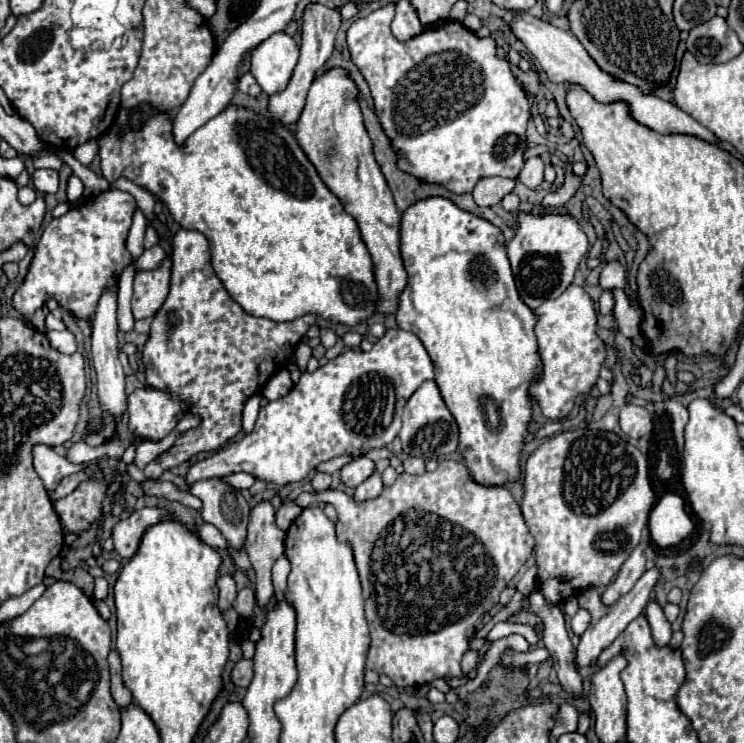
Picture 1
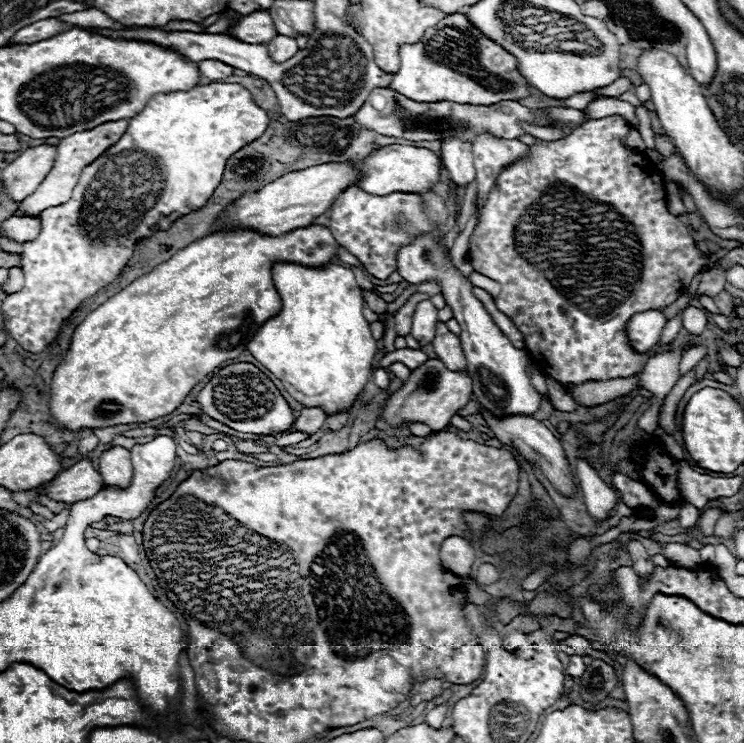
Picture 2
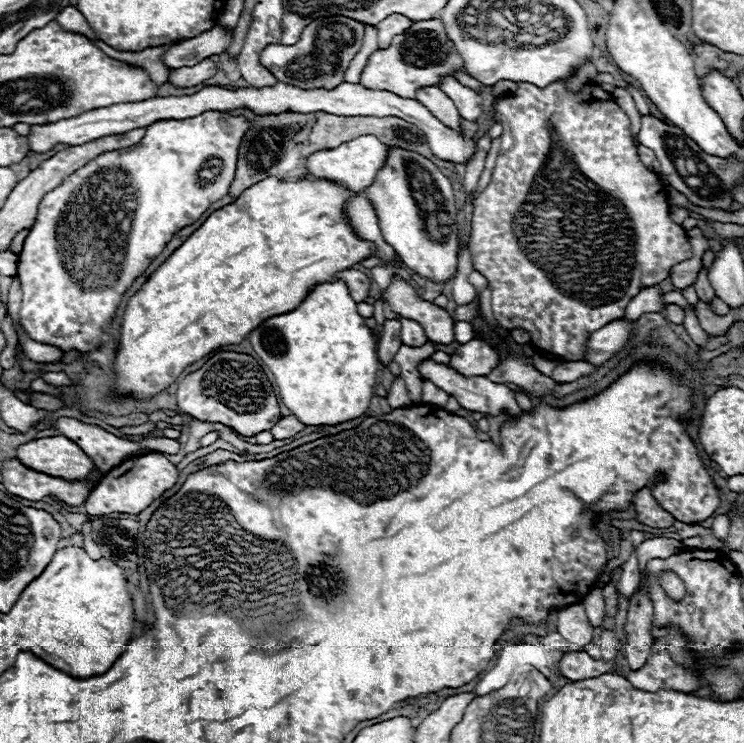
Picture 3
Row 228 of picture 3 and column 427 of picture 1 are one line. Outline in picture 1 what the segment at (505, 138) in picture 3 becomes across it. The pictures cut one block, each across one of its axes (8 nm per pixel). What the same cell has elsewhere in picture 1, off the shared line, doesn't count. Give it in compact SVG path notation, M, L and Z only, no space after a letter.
M442 460L438 464L438 468L434 472L424 472L422 476L412 476L402 472L396 482L392 486L386 486L382 490L382 494L374 500L364 500L364 502L356 502L352 496L348 496L342 490L324 490L324 492L302 492L296 500L294 500L300 508L308 508L314 502L322 502L322 504L332 504L338 512L338 520L336 520L336 536L340 540L348 540L354 548L354 558L356 558L356 568L360 572L360 582L362 582L362 590L364 590L364 602L366 602L366 620L370 626L370 636L372 636L372 646L368 652L368 660L366 660L366 668L378 672L378 674L386 674L398 688L418 688L424 686L432 680L438 678L464 678L466 674L460 668L460 660L464 656L464 652L468 650L470 638L476 634L476 628L482 624L484 614L494 608L498 604L498 596L500 592L506 588L506 584L518 574L518 570L526 564L526 560L532 556L532 548L534 548L534 538L528 532L528 526L524 524L520 506L516 504L512 492L508 490L508 486L484 486L474 482L472 474L468 472L464 462L454 462L454 460Z

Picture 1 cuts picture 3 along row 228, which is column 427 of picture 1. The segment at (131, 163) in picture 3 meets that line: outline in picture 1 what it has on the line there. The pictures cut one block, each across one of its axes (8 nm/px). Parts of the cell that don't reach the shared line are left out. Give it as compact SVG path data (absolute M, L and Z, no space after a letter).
M390 2L370 16L358 18L348 28L348 48L352 62L360 68L370 86L376 114L400 156L400 168L422 180L444 184L456 194L472 192L482 176L516 178L524 166L530 102L526 92L518 86L510 64L496 56L494 38L478 38L462 22L448 20L438 28L424 30L408 42L400 42L390 32L394 8L396 4Z

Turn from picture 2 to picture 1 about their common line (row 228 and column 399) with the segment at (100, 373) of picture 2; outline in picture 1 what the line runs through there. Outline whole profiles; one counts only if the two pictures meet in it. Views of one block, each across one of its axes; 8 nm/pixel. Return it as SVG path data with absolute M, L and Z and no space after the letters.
M432 196L426 200L416 200L412 206L408 206L402 212L402 220L400 220L400 254L404 260L404 270L408 274L408 282L406 288L402 290L400 298L398 298L398 308L396 308L396 326L400 330L408 330L412 334L416 334L426 352L432 358L434 370L436 370L436 384L440 388L440 394L448 406L448 410L452 412L452 416L458 422L460 428L460 454L468 466L468 470L472 472L472 478L480 484L506 484L506 482L514 482L518 478L520 472L520 450L522 450L522 440L528 432L528 422L532 416L532 408L530 408L530 400L528 400L528 380L532 380L532 372L536 372L536 336L534 336L534 322L536 316L534 312L520 300L516 284L514 284L514 276L510 270L510 262L506 256L506 244L504 244L504 234L500 232L500 228L496 228L494 224L490 224L484 218L478 218L462 208L458 208L452 200L442 198L442 196Z

